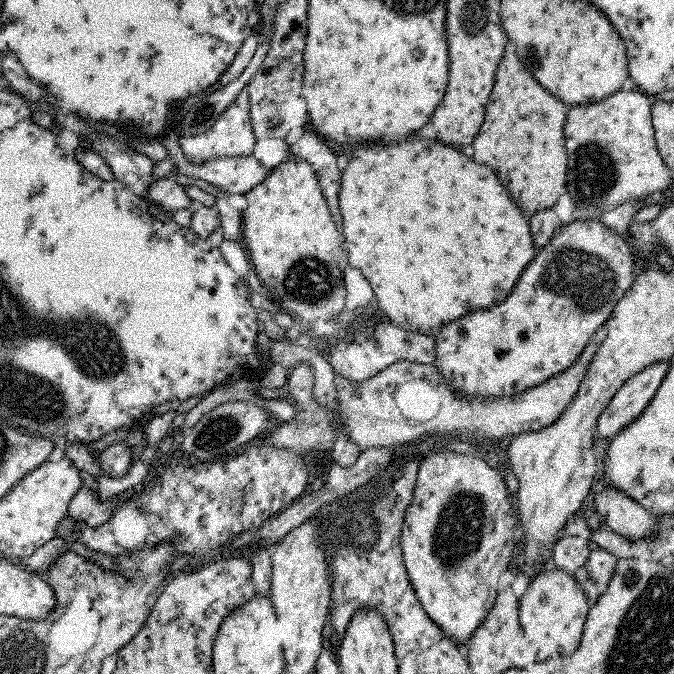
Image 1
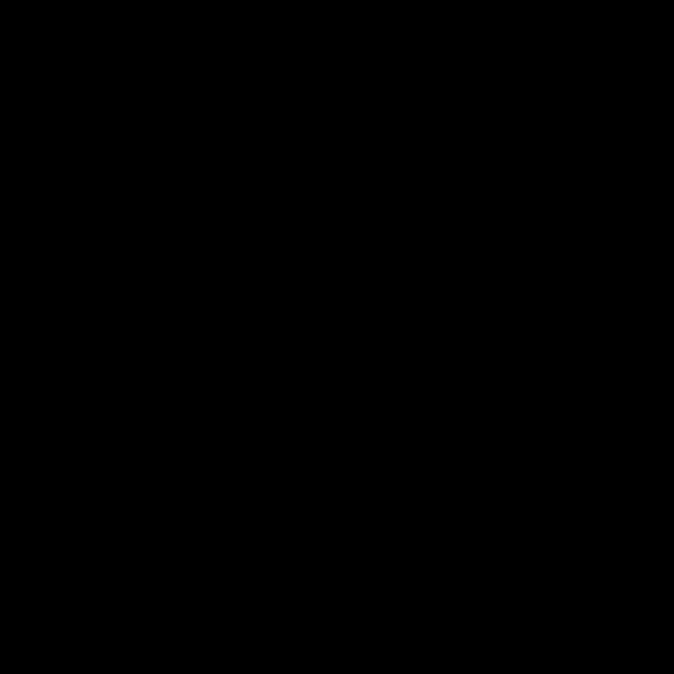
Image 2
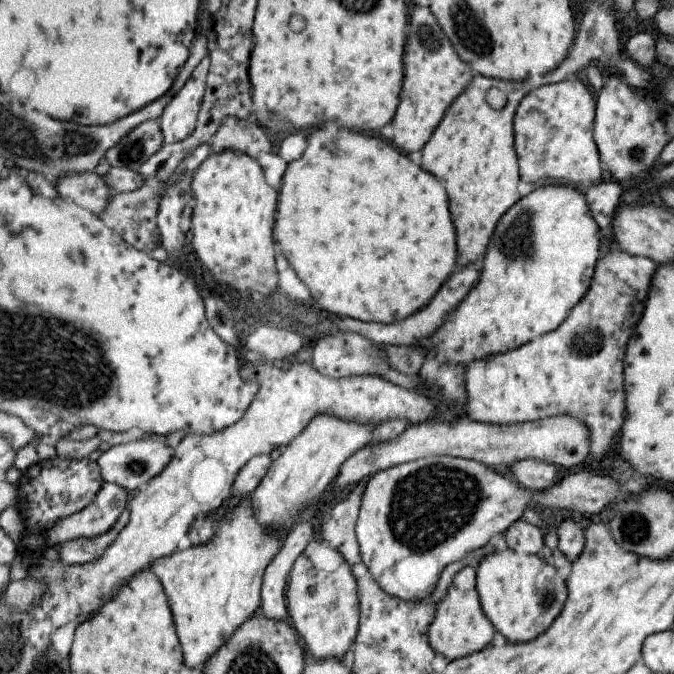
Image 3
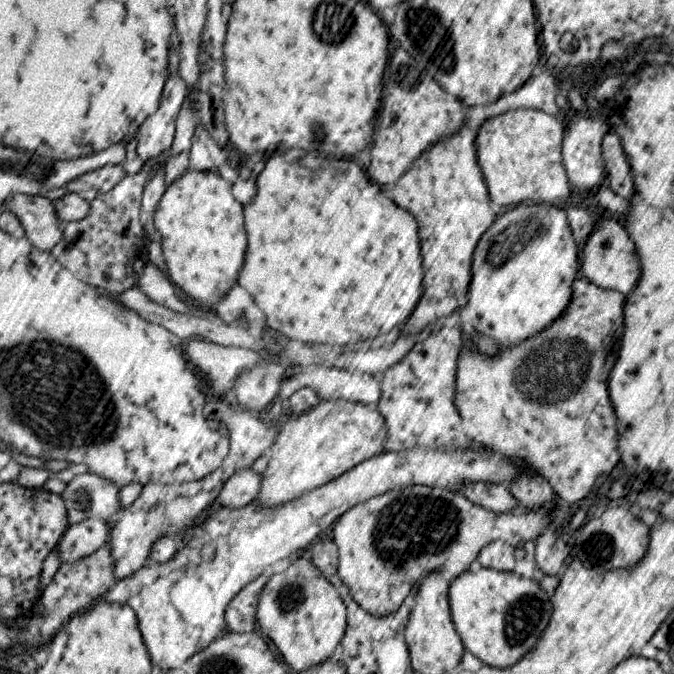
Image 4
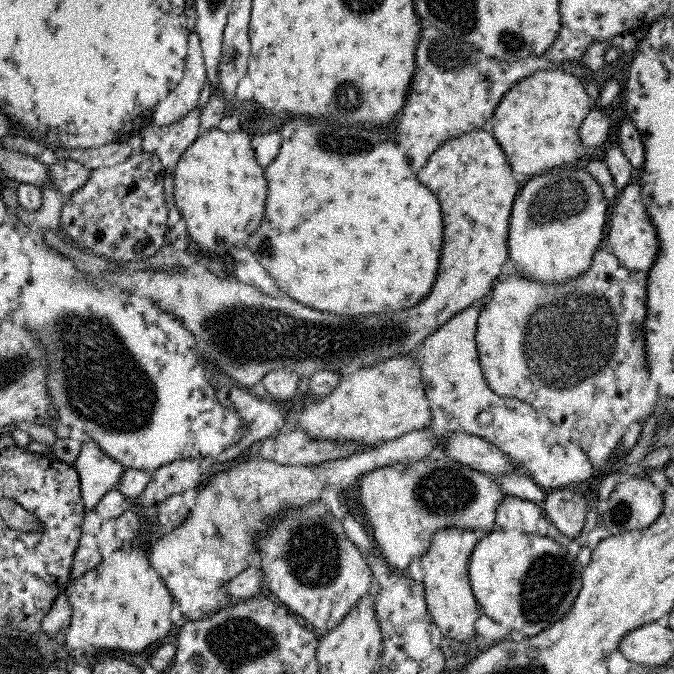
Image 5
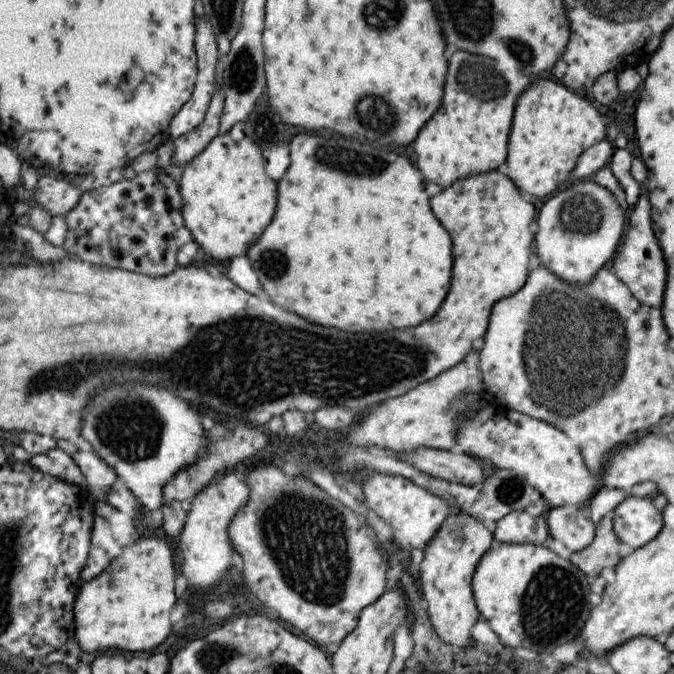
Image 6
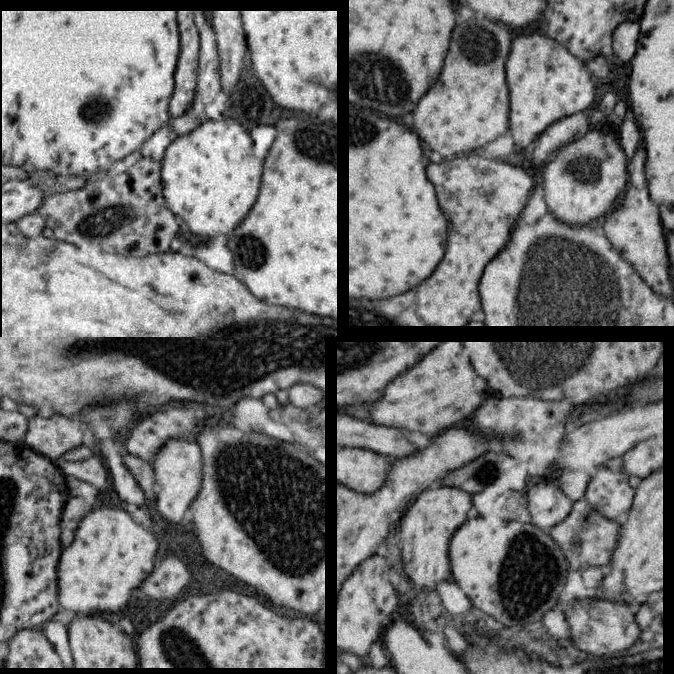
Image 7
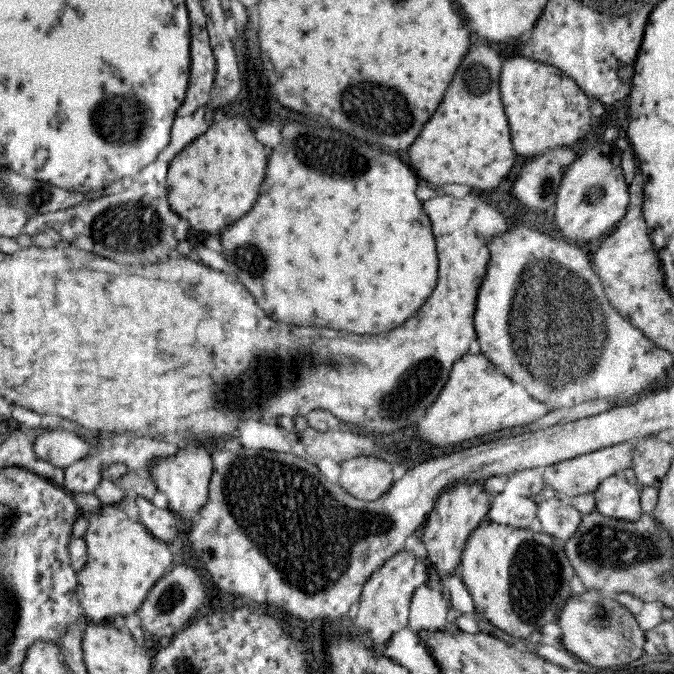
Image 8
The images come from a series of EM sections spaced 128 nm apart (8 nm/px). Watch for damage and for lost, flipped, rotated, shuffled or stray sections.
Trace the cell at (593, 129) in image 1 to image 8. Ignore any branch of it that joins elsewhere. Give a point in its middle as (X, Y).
(545, 110)

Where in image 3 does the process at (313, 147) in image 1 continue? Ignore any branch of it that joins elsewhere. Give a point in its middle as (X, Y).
(248, 137)

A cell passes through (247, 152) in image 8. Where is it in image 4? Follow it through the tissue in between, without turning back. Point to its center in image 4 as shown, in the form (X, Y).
(201, 228)

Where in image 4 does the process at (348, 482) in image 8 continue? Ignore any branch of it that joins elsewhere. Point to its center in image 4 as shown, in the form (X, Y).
(385, 544)

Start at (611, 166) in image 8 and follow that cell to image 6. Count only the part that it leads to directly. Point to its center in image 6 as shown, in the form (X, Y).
(579, 227)

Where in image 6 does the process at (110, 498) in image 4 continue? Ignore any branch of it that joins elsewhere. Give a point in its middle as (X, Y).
(100, 477)

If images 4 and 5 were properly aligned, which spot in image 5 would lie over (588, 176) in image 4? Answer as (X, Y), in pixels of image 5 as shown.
(614, 149)

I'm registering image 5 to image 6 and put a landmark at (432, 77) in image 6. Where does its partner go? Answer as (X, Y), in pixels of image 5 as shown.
(417, 56)

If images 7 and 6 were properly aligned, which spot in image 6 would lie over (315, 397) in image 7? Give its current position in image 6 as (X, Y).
(337, 425)

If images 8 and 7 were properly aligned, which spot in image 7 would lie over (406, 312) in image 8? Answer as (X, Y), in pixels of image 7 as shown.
(409, 281)

